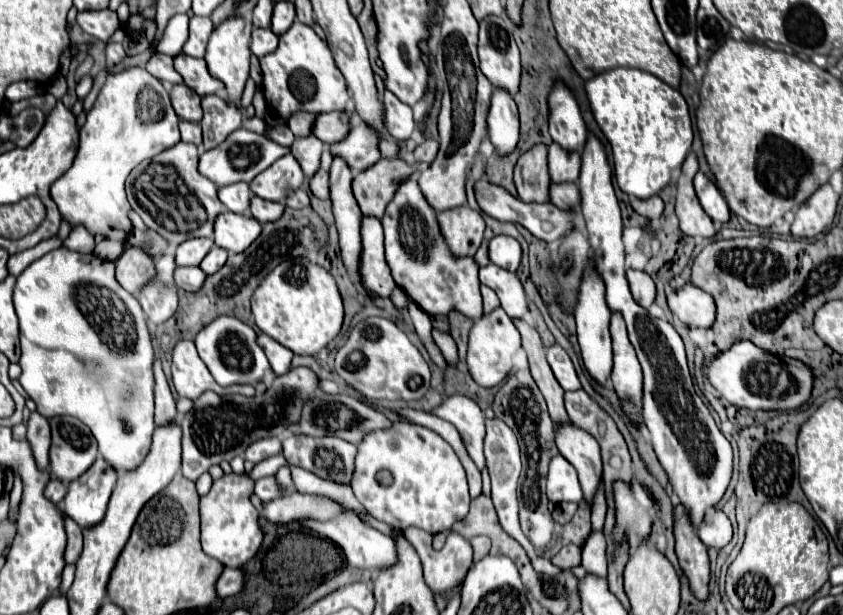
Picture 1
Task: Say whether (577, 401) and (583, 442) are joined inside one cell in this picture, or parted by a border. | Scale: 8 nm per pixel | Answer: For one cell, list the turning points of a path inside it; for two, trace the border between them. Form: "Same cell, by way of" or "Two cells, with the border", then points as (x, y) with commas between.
Two cells, with the border (568, 420), (582, 427), (582, 430), (593, 434), (594, 438), (598, 441), (603, 462), (603, 479)

